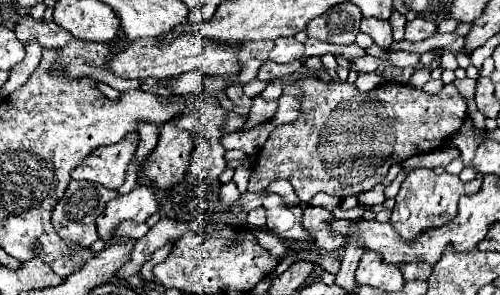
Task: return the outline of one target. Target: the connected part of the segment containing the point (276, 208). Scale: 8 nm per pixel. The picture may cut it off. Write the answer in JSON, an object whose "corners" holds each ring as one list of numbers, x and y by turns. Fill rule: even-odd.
{"corners":[[270,194,264,198,262,206,266,208,266,230,270,230,274,236,280,238,294,238,308,246,312,246,312,234,304,230,304,224,300,222,302,208,289,206,278,194]]}

